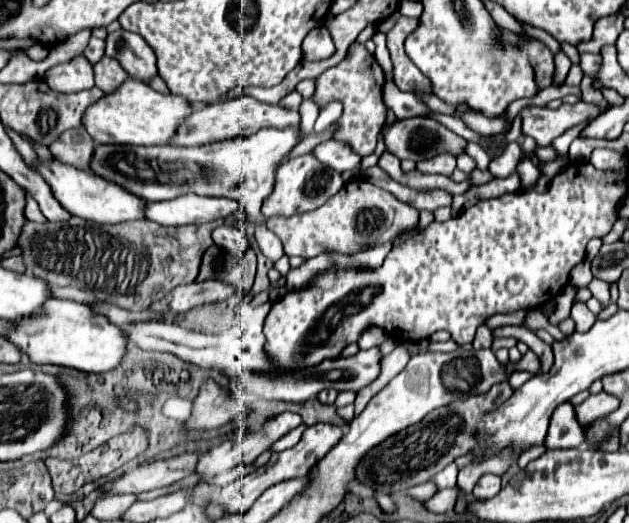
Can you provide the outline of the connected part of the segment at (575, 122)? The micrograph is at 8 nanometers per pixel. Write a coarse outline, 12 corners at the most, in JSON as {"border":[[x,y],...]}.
{"border":[[579,100],[525,108],[523,134],[549,146],[607,108]]}

